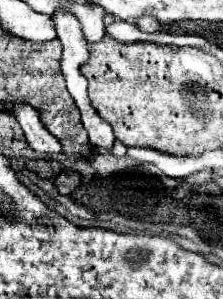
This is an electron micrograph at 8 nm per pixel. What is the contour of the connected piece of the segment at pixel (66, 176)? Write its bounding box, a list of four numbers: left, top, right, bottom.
[54,172,80,194]

